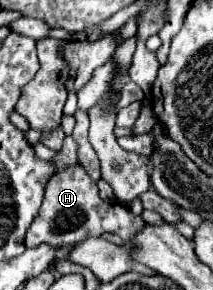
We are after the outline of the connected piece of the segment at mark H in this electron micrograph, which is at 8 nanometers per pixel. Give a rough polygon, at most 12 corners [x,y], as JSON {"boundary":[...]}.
{"boundary":[[80,164],[46,186],[26,246],[66,248],[104,232],[124,242],[142,216],[102,200]]}

